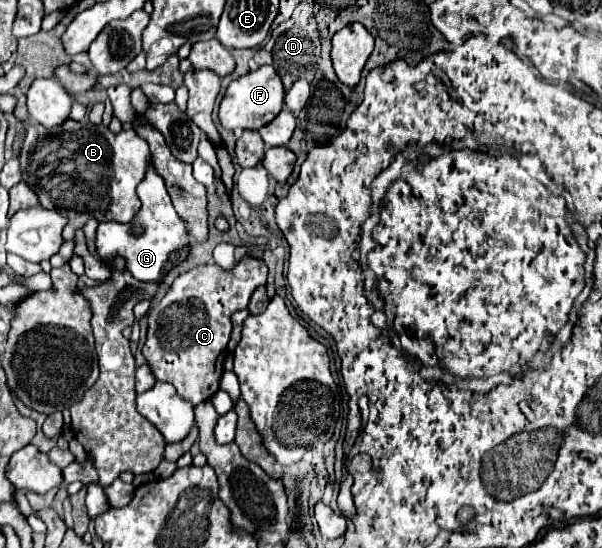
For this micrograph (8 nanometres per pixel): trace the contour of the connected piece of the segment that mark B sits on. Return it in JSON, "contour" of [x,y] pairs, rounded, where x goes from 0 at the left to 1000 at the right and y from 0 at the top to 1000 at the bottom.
{"contour":[[[110,219],[103,230],[93,230],[86,237],[66,226],[53,226],[43,230],[43,255],[30,288],[40,332],[60,350],[66,376],[93,383],[113,398],[113,409],[103,427],[106,438],[123,434],[123,423],[136,416],[150,398],[159,398],[166,405],[183,405],[183,401],[216,405],[233,383],[233,361],[226,354],[226,339],[239,328],[246,314],[249,274],[246,259],[236,255],[223,237],[203,237],[196,245],[186,245],[169,226],[159,230],[150,223],[123,223],[123,219]]]}

